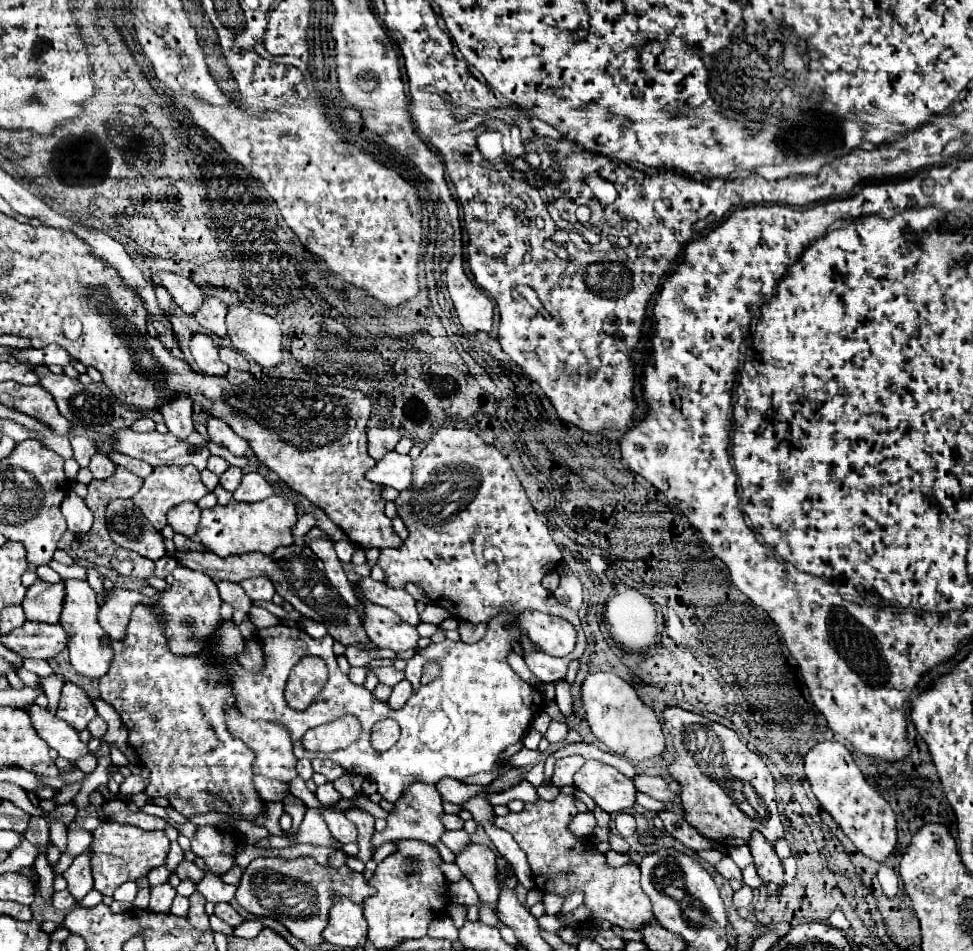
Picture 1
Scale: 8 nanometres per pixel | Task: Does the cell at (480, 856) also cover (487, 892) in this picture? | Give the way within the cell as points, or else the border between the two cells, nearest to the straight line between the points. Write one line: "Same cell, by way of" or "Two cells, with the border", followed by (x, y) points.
Same cell, by way of (485, 875)

